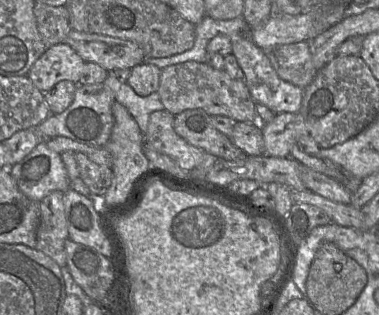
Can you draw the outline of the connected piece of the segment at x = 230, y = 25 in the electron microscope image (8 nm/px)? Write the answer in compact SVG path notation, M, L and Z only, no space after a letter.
M205 16L195 26L195 30L196 39L192 49L166 58L147 58L146 62L155 65L160 70L187 61L206 63L207 45L209 41L217 35L226 35L230 38L232 54L236 57L238 64L244 72L244 82L255 103L268 107L275 114L300 112L304 88L286 82L278 76L263 49L252 41L251 28L243 17L237 17L231 20L215 20Z

